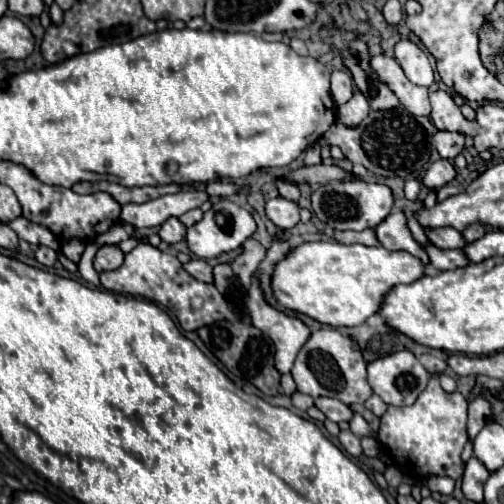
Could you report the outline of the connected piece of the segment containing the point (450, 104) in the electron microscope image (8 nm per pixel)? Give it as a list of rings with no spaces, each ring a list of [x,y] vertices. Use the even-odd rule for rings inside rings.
[[[438,89],[430,93],[432,113],[430,119],[440,131],[456,131],[458,133],[458,105],[454,103],[452,95]]]

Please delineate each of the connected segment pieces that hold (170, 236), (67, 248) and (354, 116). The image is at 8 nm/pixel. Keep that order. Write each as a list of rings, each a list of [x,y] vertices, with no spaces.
[[[170,217],[170,219],[166,219],[162,223],[158,235],[166,243],[178,243],[178,241],[182,241],[186,237],[186,227],[176,217]]]
[[[70,239],[70,241],[62,243],[62,251],[64,251],[64,255],[66,255],[70,261],[78,263],[80,257],[82,257],[82,251],[84,251],[84,243],[82,243],[80,239]]]
[[[356,91],[348,103],[336,109],[336,119],[348,127],[356,127],[368,117],[368,113],[370,113],[368,101],[364,99],[364,95],[360,95],[360,91]]]

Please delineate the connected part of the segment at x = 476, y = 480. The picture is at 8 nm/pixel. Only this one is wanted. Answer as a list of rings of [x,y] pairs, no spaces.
[[[470,457],[466,463],[466,469],[464,469],[464,475],[462,475],[464,497],[470,501],[476,501],[476,503],[482,503],[482,499],[484,499],[482,487],[486,483],[488,475],[490,475],[490,471],[476,457]]]

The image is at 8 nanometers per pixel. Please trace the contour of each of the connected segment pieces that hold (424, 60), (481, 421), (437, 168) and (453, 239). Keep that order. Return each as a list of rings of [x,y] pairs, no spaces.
[[[398,41],[394,45],[394,59],[400,63],[400,67],[404,69],[406,77],[414,83],[414,85],[422,85],[422,87],[430,87],[434,81],[434,73],[432,67],[428,63],[428,57],[422,53],[422,49],[418,45],[414,45],[412,41]]]
[[[476,397],[470,403],[470,407],[468,407],[468,435],[470,435],[470,439],[474,439],[474,435],[486,425],[490,413],[492,413],[492,409],[488,407],[488,399]]]
[[[440,159],[440,161],[434,161],[430,165],[430,169],[426,171],[422,183],[428,187],[428,189],[440,189],[444,187],[446,183],[454,181],[456,177],[456,169],[452,165],[452,161],[446,161],[446,159]]]
[[[438,227],[436,231],[424,231],[424,233],[428,241],[440,249],[460,249],[466,245],[464,237],[454,227]]]

